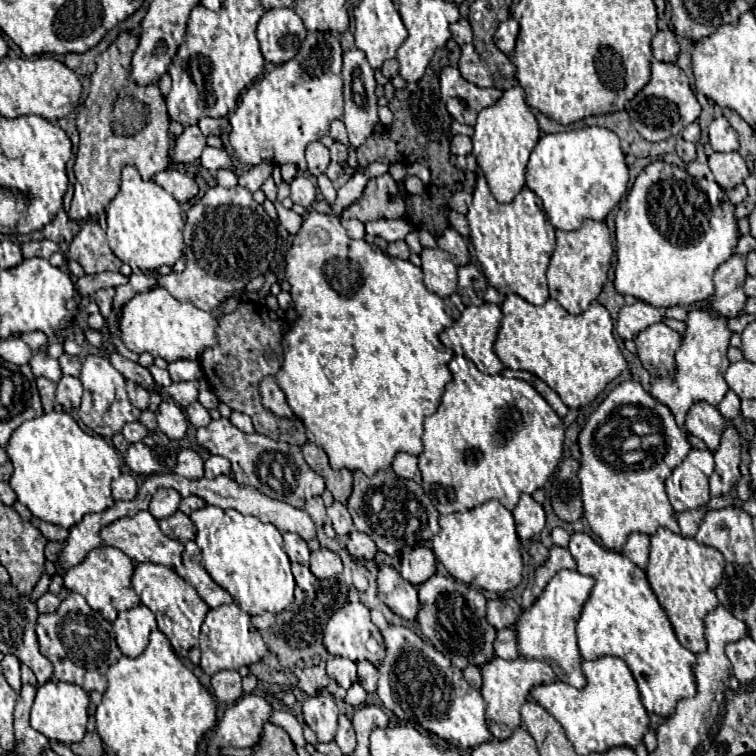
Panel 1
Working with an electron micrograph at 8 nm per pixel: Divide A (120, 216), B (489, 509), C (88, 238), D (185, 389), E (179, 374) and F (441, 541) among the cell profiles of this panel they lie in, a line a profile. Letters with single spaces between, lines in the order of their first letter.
A
B F
C
D
E

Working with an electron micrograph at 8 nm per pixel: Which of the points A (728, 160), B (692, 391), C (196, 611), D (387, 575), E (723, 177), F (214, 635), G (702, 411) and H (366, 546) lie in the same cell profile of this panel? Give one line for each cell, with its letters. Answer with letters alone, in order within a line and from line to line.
A E
B
C
D
F
G
H

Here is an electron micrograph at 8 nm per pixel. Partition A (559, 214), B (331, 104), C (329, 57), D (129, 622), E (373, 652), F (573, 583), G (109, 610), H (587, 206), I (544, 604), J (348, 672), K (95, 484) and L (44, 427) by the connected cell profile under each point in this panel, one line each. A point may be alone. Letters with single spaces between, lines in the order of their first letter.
A H
B C
D
E
F I
G
J
K L

